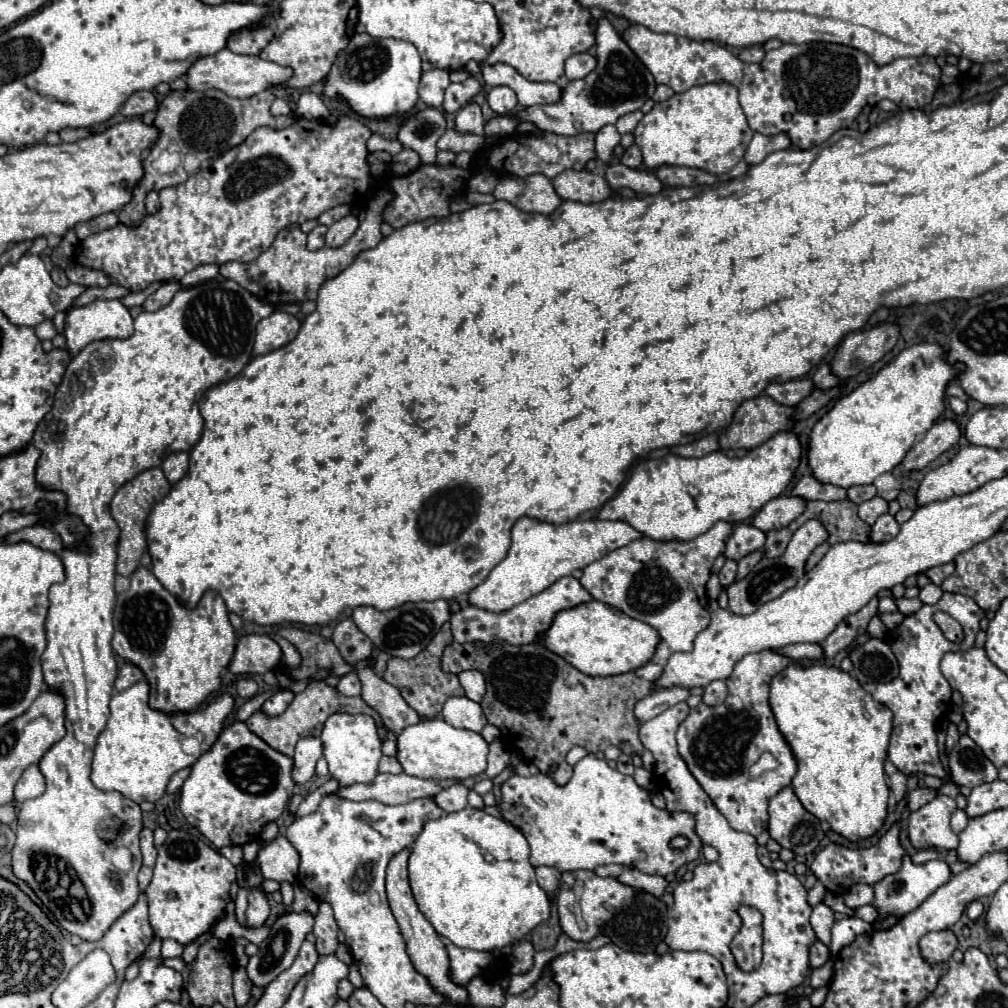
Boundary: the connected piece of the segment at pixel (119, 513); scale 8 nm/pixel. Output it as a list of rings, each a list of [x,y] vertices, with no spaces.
[[[150,468],[132,478],[132,482],[124,484],[116,496],[112,498],[112,518],[120,526],[120,540],[118,540],[118,562],[116,562],[116,572],[120,576],[130,576],[138,566],[142,552],[146,548],[146,520],[156,502],[160,502],[166,494],[170,492],[170,482],[162,474],[160,468]]]

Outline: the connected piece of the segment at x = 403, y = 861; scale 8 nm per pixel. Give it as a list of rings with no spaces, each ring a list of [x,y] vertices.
[[[410,848],[400,850],[396,856],[392,856],[392,860],[390,860],[388,868],[386,868],[386,896],[388,896],[388,902],[390,902],[392,914],[394,914],[396,922],[398,922],[398,926],[400,926],[400,932],[402,932],[402,936],[406,940],[406,952],[408,952],[414,968],[420,974],[424,974],[438,992],[442,992],[448,1000],[468,1004],[466,988],[456,986],[450,980],[448,952],[446,952],[444,942],[440,940],[440,936],[436,934],[432,924],[420,914],[420,910],[418,910],[416,902],[414,902],[414,896],[412,896],[412,890],[410,890],[410,884],[408,884],[408,856],[410,856]]]

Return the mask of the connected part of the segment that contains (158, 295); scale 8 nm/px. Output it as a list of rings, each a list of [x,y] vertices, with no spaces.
[[[164,282],[154,294],[150,294],[150,296],[146,298],[146,302],[142,304],[142,308],[144,308],[146,312],[156,312],[156,310],[164,308],[180,288],[182,288],[180,282]]]

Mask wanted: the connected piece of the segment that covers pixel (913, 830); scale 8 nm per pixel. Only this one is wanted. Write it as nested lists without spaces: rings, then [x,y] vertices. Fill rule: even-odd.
[[[936,796],[908,818],[908,838],[916,850],[940,848],[954,850],[958,846],[956,834],[950,830],[950,816],[956,810],[956,802],[950,796]]]

